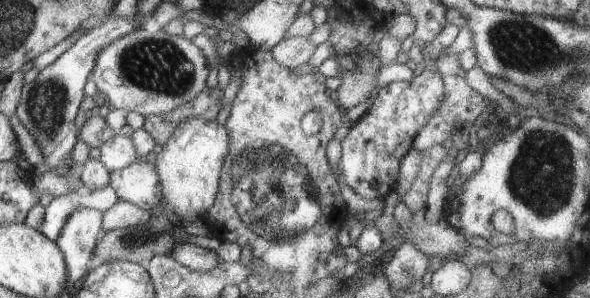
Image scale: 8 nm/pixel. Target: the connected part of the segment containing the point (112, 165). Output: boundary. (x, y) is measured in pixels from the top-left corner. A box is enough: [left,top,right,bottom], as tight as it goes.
[99,133,138,172]

